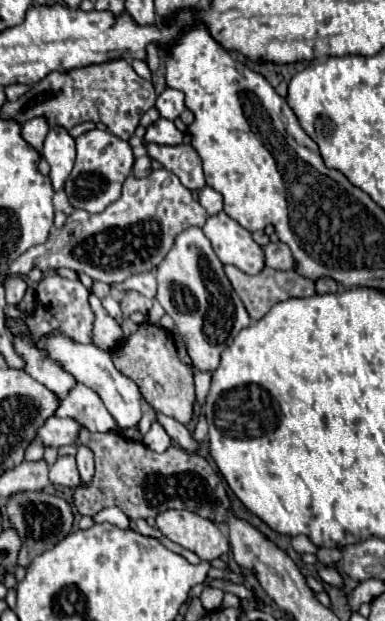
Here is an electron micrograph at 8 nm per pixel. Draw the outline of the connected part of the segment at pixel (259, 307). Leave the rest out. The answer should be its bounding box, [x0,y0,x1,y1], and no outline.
[224,265,316,321]

